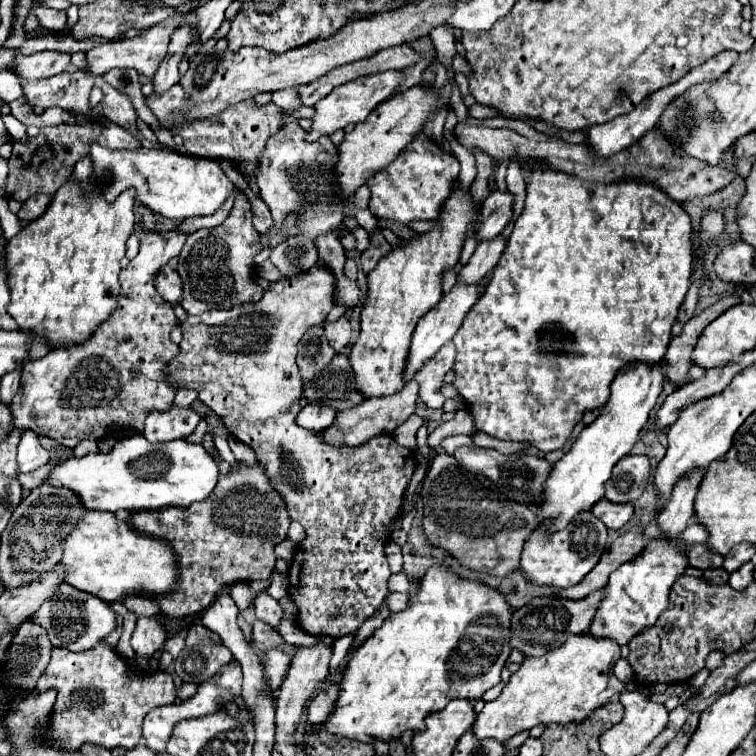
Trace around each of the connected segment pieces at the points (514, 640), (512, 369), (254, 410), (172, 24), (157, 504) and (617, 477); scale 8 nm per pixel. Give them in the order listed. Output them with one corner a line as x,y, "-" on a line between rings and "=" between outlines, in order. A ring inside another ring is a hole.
594,591
586,595
586,599
578,599
578,601
564,599
558,595
534,597
530,603
516,609
510,619
510,627
512,627
510,647
518,649
524,657
540,657
552,649
558,649
562,641
566,641
570,635
586,633
594,617
594,611
598,609
600,599
602,599
602,591
=
538,167
532,171
530,183
526,187
526,205
522,215
514,223
514,231
510,235
508,247
502,253
496,269
492,271
492,279
486,287
486,293
478,303
470,309
466,315
462,327
454,335
456,345
456,361
454,361
454,387
458,395
464,399
468,411
472,413
474,425
478,431
502,439
502,441
522,441
534,445
538,451
556,451
562,449
566,439
570,437
574,425
582,419
584,411
590,411
592,407
604,407
610,395
610,383
616,377
616,373
628,365
628,363
660,363
664,361
666,347
672,339
670,329
676,321
678,309
684,301
684,295
690,287
690,275
692,275
692,241
690,241
690,217
686,211
670,199
664,191
658,191
656,187
648,183
634,183
634,181
622,181
622,183
588,183
582,179
574,179
574,175
566,175
560,171
550,171
548,167
-
548,345
584,345
584,353
564,353
564,351
548,351
=
318,261
314,265
314,271
294,275
294,277
282,277
280,281
270,283
270,287
266,289
262,299
256,301
256,303
244,303
244,305
238,305
238,307
232,307
232,309
210,309
210,311
206,311
206,313
202,313
198,317
188,315
186,321
178,323
180,329
182,329
180,355
178,355
178,359
174,359
170,363
168,371
170,371
170,383
176,383
178,387
196,389
200,393
200,401
204,405
208,405
224,421
224,425
230,429
230,433
236,439
240,439
242,443
246,443
246,445
250,445
254,449
258,461
266,467
266,473
272,479
274,489
286,501
290,517
304,527
306,537
298,545
298,551
296,551
296,555
294,555
294,559
290,563
290,571
288,571
288,577
290,577
290,583
292,583
290,585
290,597
300,609
298,611
298,625
304,631
310,631
310,633
326,633
328,631
328,635
332,635
332,637
342,637
346,633
356,631
382,605
384,597
388,595
388,579
392,575
390,567
388,567
388,561
386,561
386,555
384,555
384,547
386,547
386,543
390,539
388,525
400,513
404,491
406,491
406,487
408,487
408,483
412,479
412,473
416,469
416,461
414,461
414,453
410,449
400,447
390,435
374,437
374,439
370,439
368,443
364,443
360,447
332,447
332,445
326,445
322,441
320,433
306,431
306,429
296,425
294,419
296,419
296,415
300,411
300,397
302,397
302,379
300,379
298,365
296,365
296,345
298,345
300,337
304,335
304,331
308,331
308,327
322,325
326,321
326,315
330,313
332,307
334,307
334,273
330,271
330,267
326,267
322,261
=
174,15
174,17
158,23
156,27
150,27
150,29
142,31
134,39
118,39
118,41
106,41
106,43
96,45
94,49
86,51
86,61
88,61
86,71
90,75
94,75
94,77
100,77
104,73
108,73
110,69
136,69
140,75
146,75
146,77
152,79
154,73
158,71
162,59
166,57
166,49
168,49
170,37
172,37
174,29
180,23
182,23
182,15
=
142,433
120,439
108,453
92,453
86,457
70,457
58,463
44,483
78,491
84,509
118,511
118,509
160,509
188,507
208,499
218,481
218,465
202,445
188,441
150,443
=
626,455
614,465
604,497
612,503
632,503
642,495
648,479
650,459
646,455

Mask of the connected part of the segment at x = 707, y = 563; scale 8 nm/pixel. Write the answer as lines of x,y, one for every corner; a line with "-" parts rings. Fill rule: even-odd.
694,545
684,549
684,555
688,557
688,567
696,569
716,569
722,567
722,557
708,551
706,545

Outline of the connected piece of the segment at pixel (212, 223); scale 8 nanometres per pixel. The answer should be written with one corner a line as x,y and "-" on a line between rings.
232,193
224,203
224,205
210,216
200,216
191,217
184,220
177,228
177,231
182,231
182,233
193,233
200,228
212,228
220,225
229,215
234,200
236,198
236,193

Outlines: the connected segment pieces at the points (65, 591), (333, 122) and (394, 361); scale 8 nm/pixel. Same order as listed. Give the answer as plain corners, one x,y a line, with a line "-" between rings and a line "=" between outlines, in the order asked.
60,583
58,591
50,597
50,601
42,603
42,607
28,617
28,621
46,627
46,635
54,647
62,647
68,651
86,651
102,641
116,627
116,613
108,607
106,601
78,591
68,583
=
384,71
370,77
358,77
350,83
344,83
342,87
336,87
330,95
326,95
314,105
316,115
312,117
312,127
306,131
306,139
318,141
322,135
332,135
334,131
344,129
346,125
356,125
366,121
370,111
376,109
376,105
380,105
384,99
388,99
400,83
402,83
400,71
=
456,177
454,181
454,191
450,197
444,201
442,211
438,219
434,219
434,227
426,233
420,233
418,237
412,239
402,239
400,247
392,247
388,255
384,255
378,265
368,273
368,291
366,291
366,301
364,301
364,311
360,315
360,335
356,343
352,345
352,351
348,355
350,365
354,369
354,385
358,387
358,393
368,399
368,397
384,397
398,393
404,383
402,383
402,371
406,367
406,355
410,353
410,339
414,333
414,327
422,315
432,309
440,297
442,297
442,275
448,269
454,269
460,251
464,247
464,241
470,231
478,231
480,225
480,205
474,203
474,197
466,191
460,189
460,179

